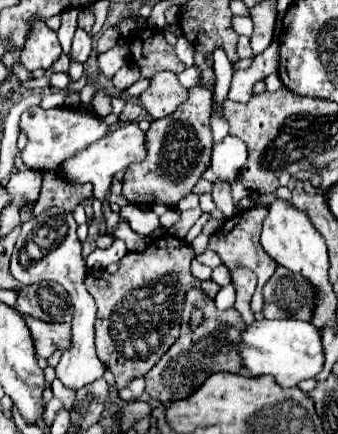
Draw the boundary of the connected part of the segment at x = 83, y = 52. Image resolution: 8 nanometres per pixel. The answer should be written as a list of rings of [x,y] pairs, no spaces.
[[[78,28],[74,34],[70,56],[78,62],[86,62],[86,58],[90,56],[90,50],[92,50],[92,38],[82,28]]]

